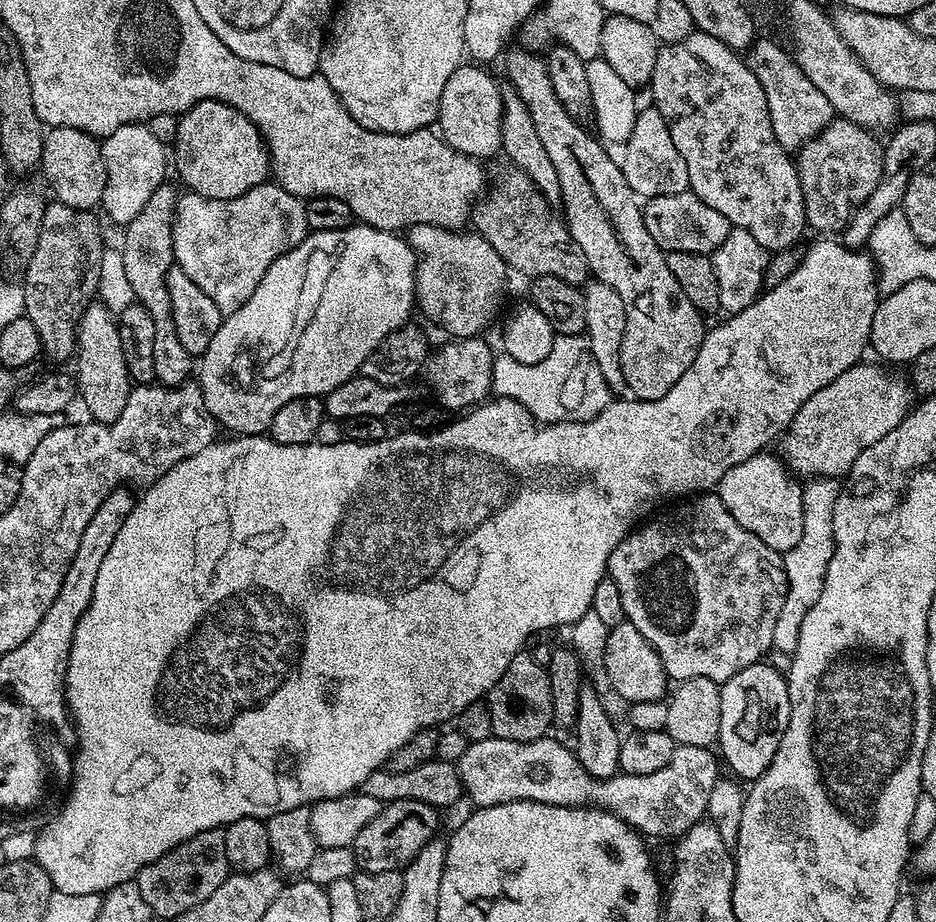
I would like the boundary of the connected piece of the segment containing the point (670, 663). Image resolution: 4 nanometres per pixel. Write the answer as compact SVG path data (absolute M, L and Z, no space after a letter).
M700 494L691 502L684 502L676 507L680 506L681 508L674 509L669 516L664 516L661 520L649 519L629 532L627 538L616 547L614 554L610 554L607 575L614 582L614 586L618 586L618 594L622 594L622 610L625 621L634 625L638 634L642 634L642 638L646 638L646 642L650 642L654 646L658 658L662 658L662 666L668 671L668 675L673 681L681 682L701 676L722 685L724 681L732 678L734 674L738 674L744 667L761 663L767 657L764 655L772 648L774 625L778 622L778 614L782 610L782 602L786 598L788 589L784 558L781 553L770 550L770 546L766 546L766 542L762 542L762 538L758 538L754 534L750 534L750 530L738 526L738 522L734 522L734 514L730 514L730 510L726 510L719 495Z

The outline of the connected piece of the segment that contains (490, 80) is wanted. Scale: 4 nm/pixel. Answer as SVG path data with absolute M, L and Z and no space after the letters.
M464 62L453 68L450 78L442 86L442 98L438 102L439 135L463 156L487 161L487 156L501 151L502 142L502 94L501 85L487 72L487 67L476 62Z

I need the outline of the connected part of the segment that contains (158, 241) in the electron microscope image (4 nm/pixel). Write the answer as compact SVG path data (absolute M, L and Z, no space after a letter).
M165 182L150 194L146 206L142 206L142 211L138 218L134 218L123 229L124 249L120 252L120 268L124 271L124 280L128 283L128 288L133 292L138 303L150 313L150 318L154 321L154 374L155 383L163 384L166 388L177 388L180 384L189 383L194 376L194 357L191 356L182 346L178 338L178 329L174 326L174 310L170 304L170 290L166 290L166 274L174 267L172 258L172 227L176 217L176 202L178 192L170 186L171 183Z

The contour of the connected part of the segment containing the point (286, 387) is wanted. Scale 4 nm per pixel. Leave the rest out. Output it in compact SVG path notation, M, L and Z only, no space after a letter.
M354 222L349 228L342 230L326 230L325 232L309 231L308 236L294 250L282 254L262 274L262 282L258 282L258 290L250 294L250 298L238 310L227 313L221 319L218 326L218 334L214 334L214 339L210 341L210 346L204 355L198 360L198 383L202 390L202 398L206 402L208 415L215 418L217 425L221 429L229 428L229 433L243 434L246 436L259 436L267 433L270 422L274 422L274 414L286 406L286 402L294 402L294 398L306 398L307 396L325 397L328 392L335 387L359 373L362 362L370 358L373 350L382 343L386 337L405 327L412 316L412 308L417 307L416 303L416 251L408 245L407 239L403 235L395 232L383 232L377 228L370 227L369 224Z

